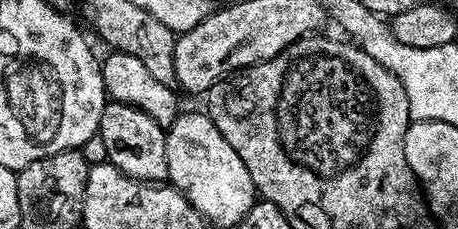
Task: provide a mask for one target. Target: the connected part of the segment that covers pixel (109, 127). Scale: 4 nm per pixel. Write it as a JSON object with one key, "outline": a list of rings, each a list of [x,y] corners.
{"outline":[[[107,103],[102,111],[100,135],[104,138],[104,150],[109,163],[137,180],[162,182],[168,177],[168,150],[166,149],[167,129],[160,127],[148,114],[130,104]]]}

